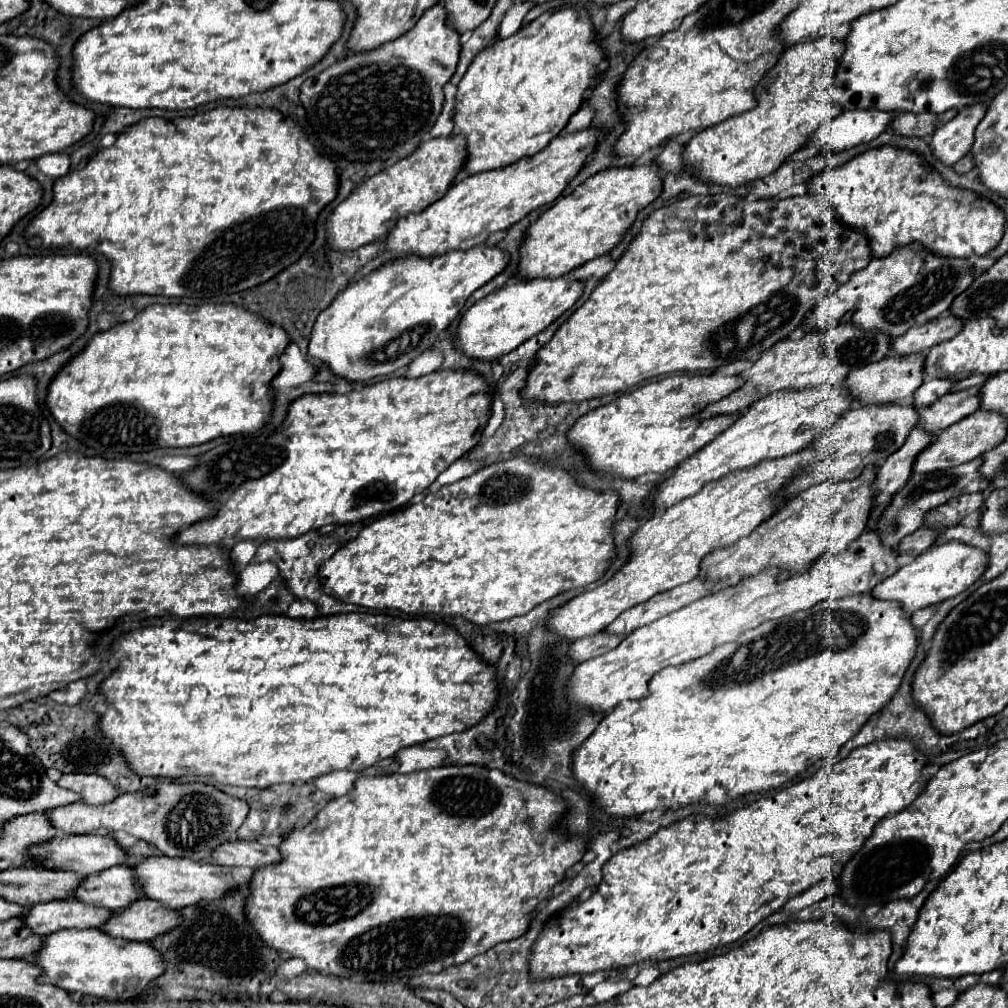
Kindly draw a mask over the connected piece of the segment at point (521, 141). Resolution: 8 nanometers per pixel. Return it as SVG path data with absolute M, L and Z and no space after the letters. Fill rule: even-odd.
M561 8L541 14L513 36L493 42L481 50L477 58L473 58L457 88L453 116L455 126L451 134L465 138L467 156L461 168L463 174L469 176L481 170L501 168L521 158L533 156L561 134L569 118L581 106L585 90L593 88L597 82L595 68L603 60L603 50L591 40L591 36L593 24L583 8Z

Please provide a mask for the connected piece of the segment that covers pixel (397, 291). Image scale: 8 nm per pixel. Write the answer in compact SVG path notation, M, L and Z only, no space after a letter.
M475 246L437 258L415 256L383 264L341 290L319 314L309 338L309 356L327 364L335 376L353 382L391 374L429 350L467 298L497 276L507 260L495 246Z

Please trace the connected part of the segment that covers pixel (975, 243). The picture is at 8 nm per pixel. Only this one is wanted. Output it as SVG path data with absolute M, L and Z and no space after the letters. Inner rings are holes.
M881 146L857 154L839 168L823 170L807 182L809 194L835 210L837 220L867 236L871 258L885 258L897 248L921 244L941 258L989 254L1003 236L1003 212L969 190L951 188L939 172L925 168L915 152Z

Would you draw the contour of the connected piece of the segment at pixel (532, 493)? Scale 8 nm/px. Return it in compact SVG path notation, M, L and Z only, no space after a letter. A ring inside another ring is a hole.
M511 458L505 462L485 466L483 470L475 472L473 476L463 478L455 484L443 486L435 494L427 494L423 500L409 504L403 510L397 510L393 514L385 514L385 516L373 520L357 534L357 538L349 540L345 546L341 546L341 550L337 550L337 554L333 554L333 558L329 558L329 562L325 562L325 566L321 566L321 584L325 586L325 590L331 590L335 598L349 602L349 604L365 606L365 608L377 608L377 610L395 608L405 614L417 614L417 616L461 616L473 624L491 624L491 622L499 622L499 620L509 620L513 616L527 614L531 608L553 598L559 592L565 592L571 588L581 588L581 586L587 586L587 584L599 580L599 576L605 572L607 564L615 556L613 554L611 524L615 520L617 500L619 498L615 492L597 494L593 490L577 486L575 480L563 470L539 466L531 458Z

